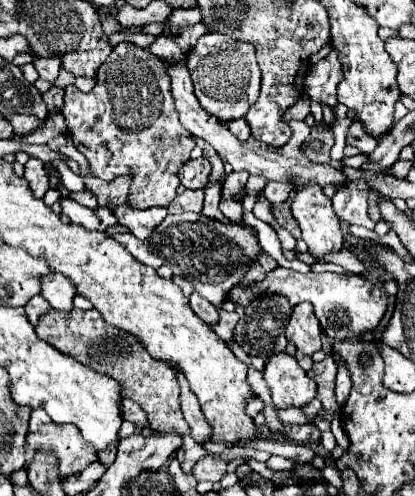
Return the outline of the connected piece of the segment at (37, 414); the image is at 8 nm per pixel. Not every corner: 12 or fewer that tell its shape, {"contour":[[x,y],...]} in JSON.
{"contour":[[43,409],[29,421],[25,459],[51,451],[59,477],[95,461],[95,447],[75,425],[53,423]]}

